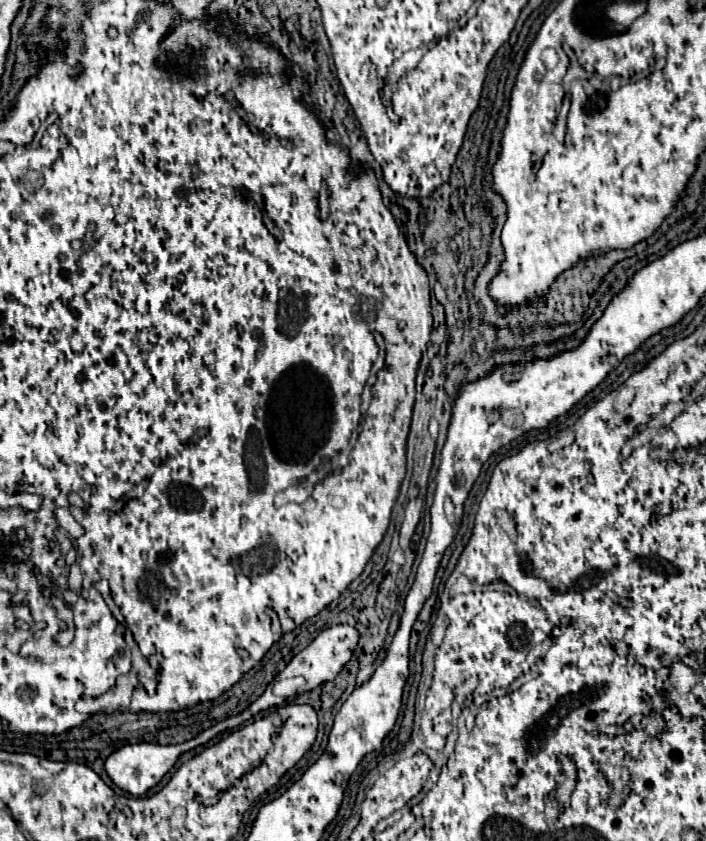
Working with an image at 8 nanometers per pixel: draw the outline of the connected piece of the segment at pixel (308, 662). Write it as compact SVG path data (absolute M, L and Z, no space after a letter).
M338 624L338 626L330 626L326 630L322 630L312 642L310 646L306 646L304 650L300 650L290 662L288 666L282 670L282 674L286 674L286 678L290 676L302 676L306 682L302 686L302 692L314 690L316 686L320 686L322 682L334 680L336 674L342 670L342 666L350 660L354 648L358 644L358 632L348 626L348 624Z

